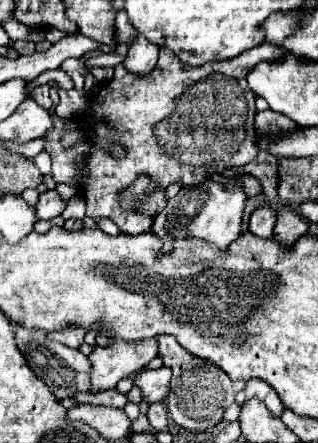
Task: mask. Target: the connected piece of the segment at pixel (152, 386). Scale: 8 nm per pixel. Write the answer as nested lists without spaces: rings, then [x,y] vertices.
[[[162,366],[158,370],[142,370],[136,378],[134,378],[134,386],[140,388],[142,398],[152,402],[162,402],[168,394],[170,388],[170,376],[172,370]]]

